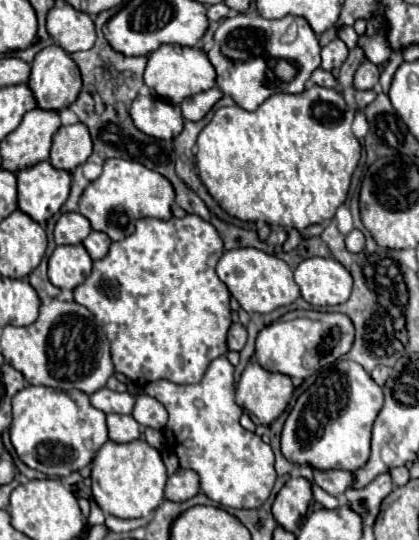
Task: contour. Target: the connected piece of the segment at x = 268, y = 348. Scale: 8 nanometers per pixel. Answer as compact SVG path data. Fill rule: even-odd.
M293 310L277 321L265 326L255 344L255 358L269 372L287 374L295 387L299 387L311 374L321 368L329 368L335 360L351 350L355 340L355 328L351 318L339 312L318 310Z

